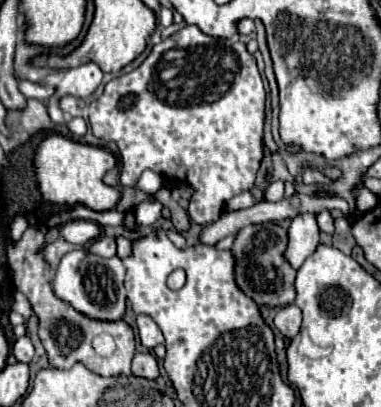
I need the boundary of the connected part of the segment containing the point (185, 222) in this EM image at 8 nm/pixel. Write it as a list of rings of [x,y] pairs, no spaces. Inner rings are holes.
[[[158,193],[156,195],[168,209],[170,209],[170,213],[172,213],[172,225],[174,225],[174,229],[176,231],[188,231],[190,229],[190,217],[188,217],[188,213],[174,201],[174,199],[164,199],[164,195],[162,193]]]

